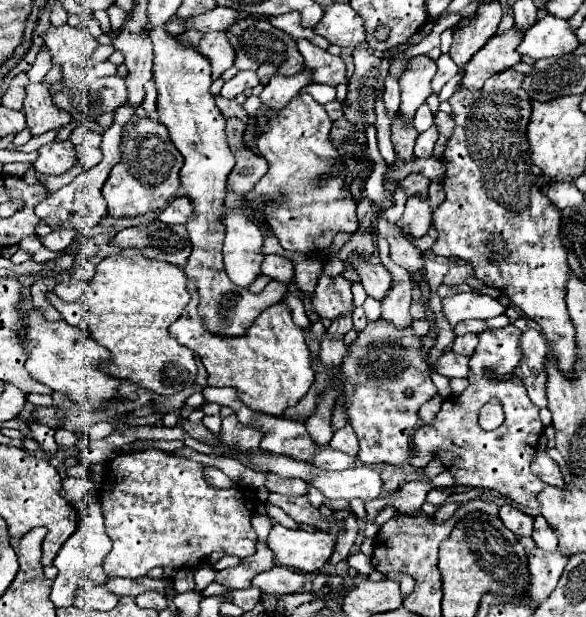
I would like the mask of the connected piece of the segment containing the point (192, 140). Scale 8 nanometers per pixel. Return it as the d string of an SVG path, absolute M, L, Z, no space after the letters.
M158 26L150 32L154 44L154 82L158 86L158 122L168 126L170 140L184 156L184 166L180 170L182 188L188 200L194 206L194 216L184 224L192 242L192 254L184 266L184 272L190 280L196 280L196 290L200 296L198 314L212 334L222 338L236 338L248 332L250 324L258 314L276 302L282 300L284 286L282 282L272 280L264 292L254 294L246 288L234 286L222 266L222 238L224 226L222 218L226 214L226 178L232 172L236 160L226 140L226 120L218 110L214 96L210 94L210 62L198 54L194 48L186 48L176 42L174 36L164 32L164 26Z

